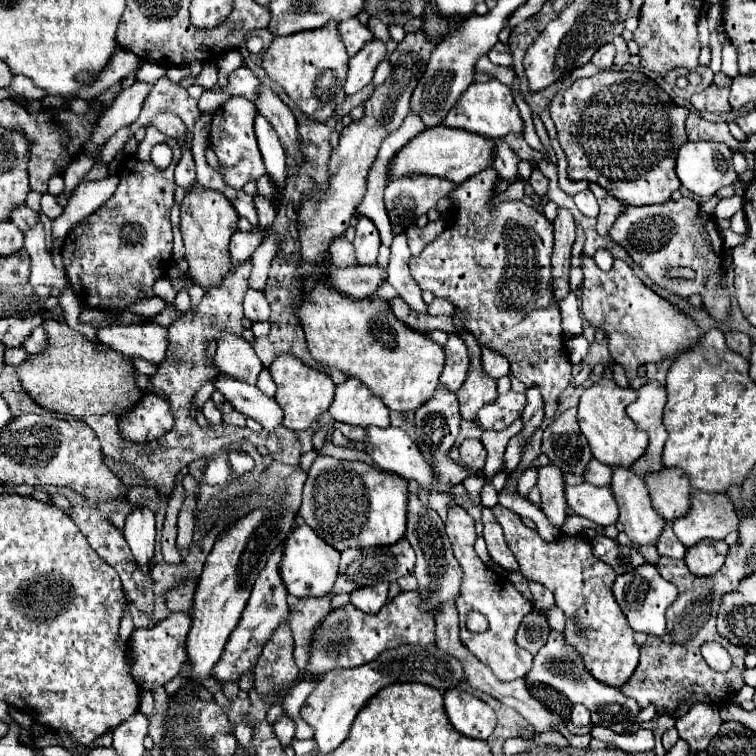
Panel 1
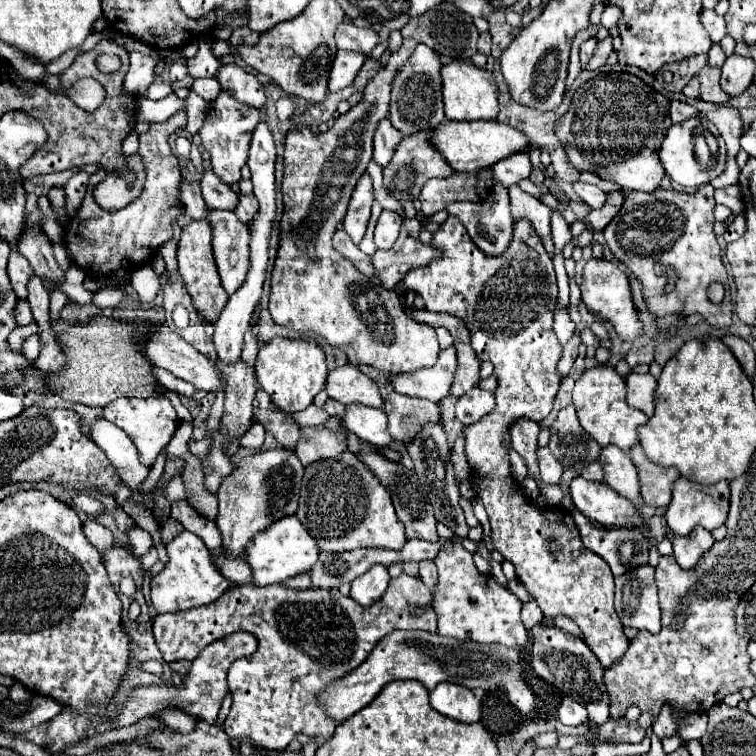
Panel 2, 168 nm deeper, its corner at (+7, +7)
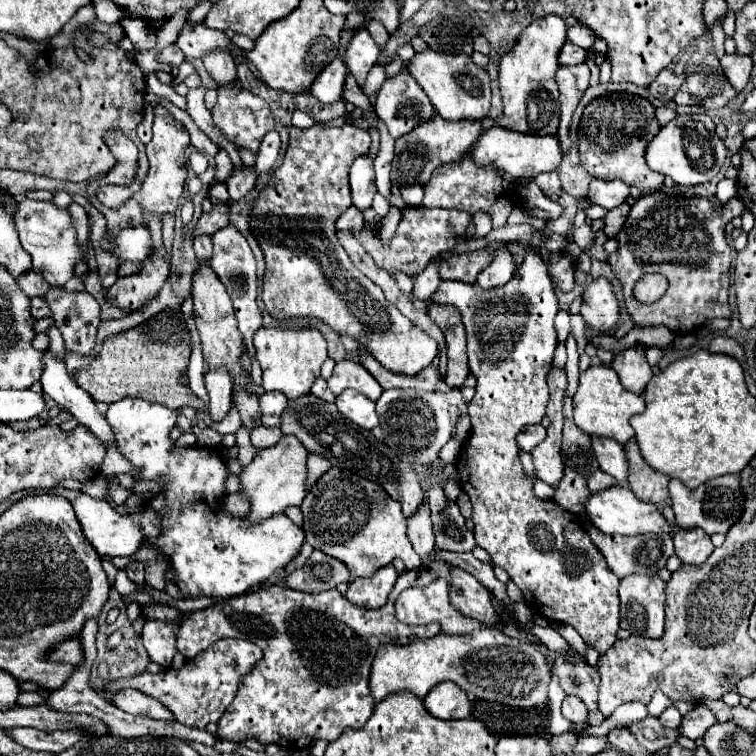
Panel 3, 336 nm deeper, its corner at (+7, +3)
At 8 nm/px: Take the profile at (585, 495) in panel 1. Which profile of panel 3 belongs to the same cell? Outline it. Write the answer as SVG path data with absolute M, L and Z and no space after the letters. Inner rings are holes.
M614 485L600 493L590 495L586 501L586 513L594 527L608 535L646 535L646 533L670 533L670 523L658 511L656 505L636 499L636 495L628 487Z

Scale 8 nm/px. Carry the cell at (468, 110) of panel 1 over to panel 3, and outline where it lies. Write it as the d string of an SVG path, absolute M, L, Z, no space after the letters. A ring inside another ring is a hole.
M432 49L424 53L416 53L408 65L408 73L416 79L416 83L424 89L434 109L450 121L458 119L484 119L490 109L490 77L484 69L480 69L472 57L468 55L440 55Z

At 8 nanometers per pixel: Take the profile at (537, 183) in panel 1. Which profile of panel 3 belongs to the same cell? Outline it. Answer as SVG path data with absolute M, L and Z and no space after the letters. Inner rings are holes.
M556 171L540 173L540 177L534 177L534 183L542 189L542 193L546 197L550 197L552 201L558 201L562 189L560 189L560 179L558 179L558 173Z

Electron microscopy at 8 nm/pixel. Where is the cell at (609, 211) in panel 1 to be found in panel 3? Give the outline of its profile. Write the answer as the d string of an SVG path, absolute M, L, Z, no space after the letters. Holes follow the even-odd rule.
M624 203L624 205L618 205L616 209L612 209L612 211L606 213L606 217L604 217L604 221L606 221L604 233L608 237L616 237L616 233L622 229L622 225L624 225L624 221L628 217L628 209L630 209L630 205Z

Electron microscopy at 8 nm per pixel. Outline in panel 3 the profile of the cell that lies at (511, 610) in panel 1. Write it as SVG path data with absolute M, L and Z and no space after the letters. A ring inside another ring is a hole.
M442 561L434 563L432 565L432 571L436 573L436 581L430 583L428 587L412 587L412 589L406 589L398 601L396 601L396 617L402 621L402 623L408 623L408 625L426 625L430 621L438 621L442 625L442 631L444 633L450 633L450 635L462 635L462 633L470 633L472 629L484 629L484 625L480 625L478 621L472 621L464 615L460 615L448 601L448 573L450 573L450 567Z

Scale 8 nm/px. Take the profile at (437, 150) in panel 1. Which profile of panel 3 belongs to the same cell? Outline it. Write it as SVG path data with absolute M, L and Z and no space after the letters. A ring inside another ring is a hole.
M494 127L494 129L488 129L486 133L482 133L474 147L474 161L478 165L496 165L498 169L510 173L512 177L516 177L520 181L524 181L524 179L528 181L544 171L558 169L560 157L562 157L562 151L560 151L560 143L558 143L556 135L540 137L540 135L526 135L526 133L500 129L500 127Z

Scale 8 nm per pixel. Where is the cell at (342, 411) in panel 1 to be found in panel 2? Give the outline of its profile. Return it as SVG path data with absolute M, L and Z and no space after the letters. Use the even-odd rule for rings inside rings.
M342 365L328 373L326 393L330 399L340 401L344 405L366 405L366 407L382 407L382 397L378 385L364 375L358 367Z

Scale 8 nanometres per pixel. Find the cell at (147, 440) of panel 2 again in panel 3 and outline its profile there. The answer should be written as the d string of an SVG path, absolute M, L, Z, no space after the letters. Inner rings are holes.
M122 399L110 405L106 419L112 425L120 453L132 463L142 479L164 479L166 485L148 505L132 515L120 515L106 499L94 499L86 493L80 493L72 503L78 523L84 529L86 539L100 555L134 557L144 543L152 545L162 555L170 555L170 563L178 573L180 591L190 597L214 595L226 599L242 595L246 589L258 587L258 583L266 581L276 569L288 565L294 559L294 555L302 547L304 531L294 525L284 513L280 513L280 517L268 517L268 521L258 521L256 525L248 525L244 517L232 517L222 505L222 499L226 497L226 479L230 475L226 463L210 447L176 447L176 443L170 439L170 429L176 424L177 416L178 411L164 405L148 403L144 399Z

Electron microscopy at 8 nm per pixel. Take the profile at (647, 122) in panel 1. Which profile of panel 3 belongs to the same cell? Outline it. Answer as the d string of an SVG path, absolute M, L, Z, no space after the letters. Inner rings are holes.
M612 93L608 97L594 99L580 121L580 161L584 169L596 179L620 179L630 187L636 187L644 193L658 191L662 187L664 175L652 171L646 165L644 153L646 145L656 137L660 125L654 117L654 107L642 97L630 93Z

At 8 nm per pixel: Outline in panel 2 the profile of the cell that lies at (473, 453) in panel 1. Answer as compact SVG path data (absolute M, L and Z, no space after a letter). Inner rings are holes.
M448 217L440 225L440 229L432 233L430 245L440 255L434 257L428 265L420 269L410 269L402 279L404 287L416 291L424 299L424 305L428 311L450 313L454 317L460 317L470 331L472 347L478 359L492 361L494 375L498 377L496 409L488 417L482 417L478 423L468 425L464 429L464 441L466 441L464 451L466 451L466 459L472 469L472 475L474 475L472 483L490 517L494 549L500 555L504 555L504 559L514 563L518 579L532 593L542 613L546 617L556 617L556 615L570 617L580 627L584 635L584 643L600 659L602 667L608 669L626 653L630 645L628 637L624 635L624 625L620 623L618 613L614 609L614 575L608 569L608 563L602 561L602 557L598 557L596 553L592 553L590 549L582 545L574 519L566 509L562 511L544 509L542 511L542 509L530 507L530 501L526 499L524 493L520 493L516 481L510 477L508 449L504 447L504 431L516 419L528 417L532 421L542 421L548 417L548 413L552 411L552 401L560 387L560 373L556 369L556 363L560 361L562 345L558 343L552 331L552 315L554 315L554 305L558 297L552 259L548 257L538 233L534 231L528 219L520 219L514 223L512 241L500 257L488 257L486 253L480 253L480 249L472 245L468 231L456 217Z

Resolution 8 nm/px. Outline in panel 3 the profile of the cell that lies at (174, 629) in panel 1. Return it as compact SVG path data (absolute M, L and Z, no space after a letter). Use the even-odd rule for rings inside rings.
M418 567L412 571L404 571L384 607L364 609L346 601L346 597L338 589L322 591L322 593L302 593L288 589L284 585L262 587L256 591L242 593L240 597L222 599L220 603L194 611L192 615L182 615L178 623L164 621L146 621L142 629L142 641L150 655L150 659L162 667L172 665L172 657L180 651L186 659L194 657L202 649L210 647L218 639L224 637L240 637L264 651L262 661L257 663L242 681L236 699L232 701L226 713L218 721L216 737L222 741L242 741L246 737L256 737L262 745L276 743L288 749L308 749L314 741L336 741L346 729L360 729L374 711L374 699L370 691L370 671L372 661L380 645L408 645L418 639L436 637L440 633L440 625L436 621L432 625L404 625L396 619L394 603L398 595L408 587L426 587L436 577L430 567Z

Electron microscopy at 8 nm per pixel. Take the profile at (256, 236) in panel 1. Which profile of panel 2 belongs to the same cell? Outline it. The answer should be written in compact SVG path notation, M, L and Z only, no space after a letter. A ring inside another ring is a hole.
M240 195L240 205L234 209L234 213L244 225L248 225L254 219L254 215L258 213L256 197L254 195Z

